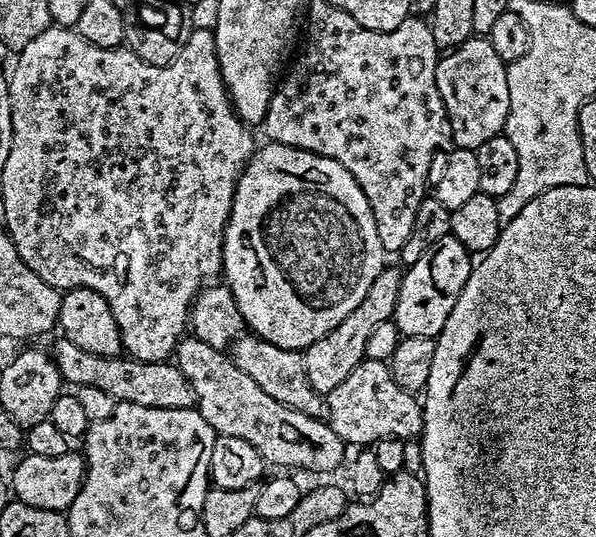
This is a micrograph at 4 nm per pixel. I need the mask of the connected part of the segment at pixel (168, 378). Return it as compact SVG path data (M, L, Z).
M64 336L58 338L52 349L49 349L55 366L59 368L59 375L64 382L71 387L94 387L105 391L105 395L112 397L116 403L137 403L140 407L165 407L166 409L190 409L194 406L195 396L189 387L189 381L181 375L179 366L170 360L165 361L138 361L135 357L120 355L106 357L105 355L93 355L89 351L81 351L77 343L69 343Z

